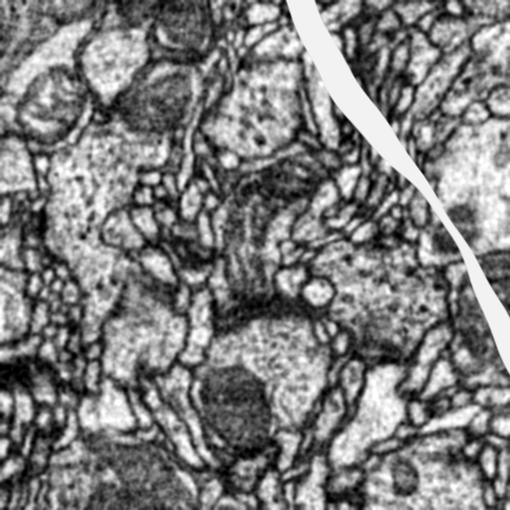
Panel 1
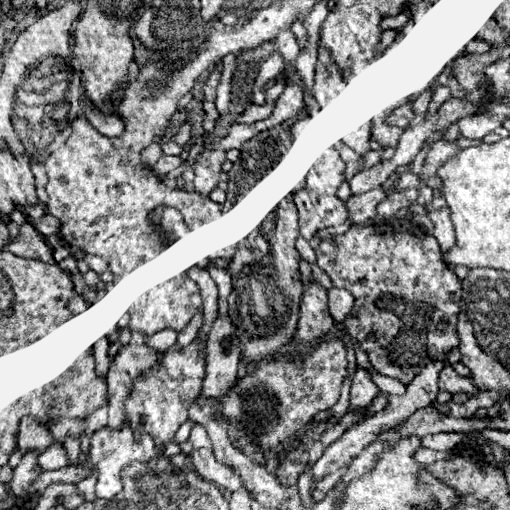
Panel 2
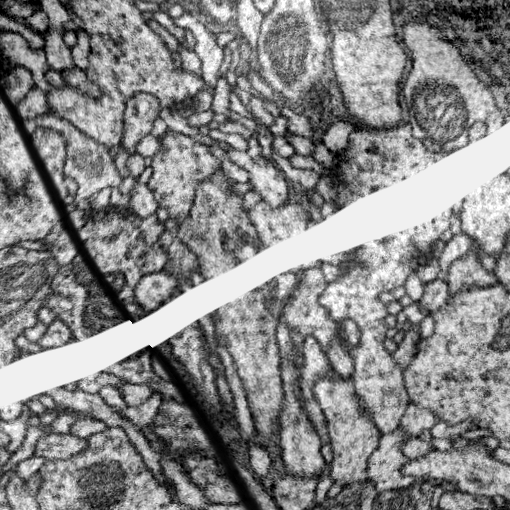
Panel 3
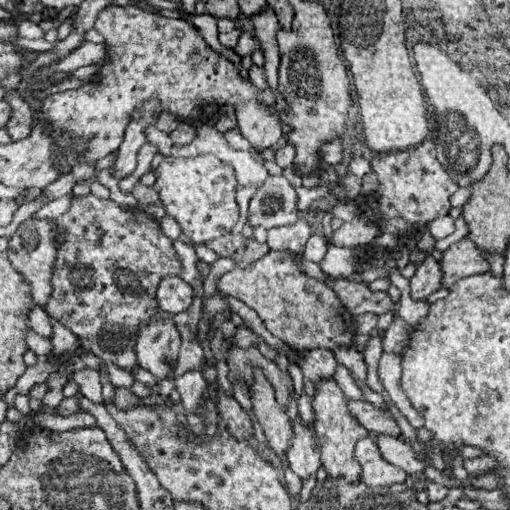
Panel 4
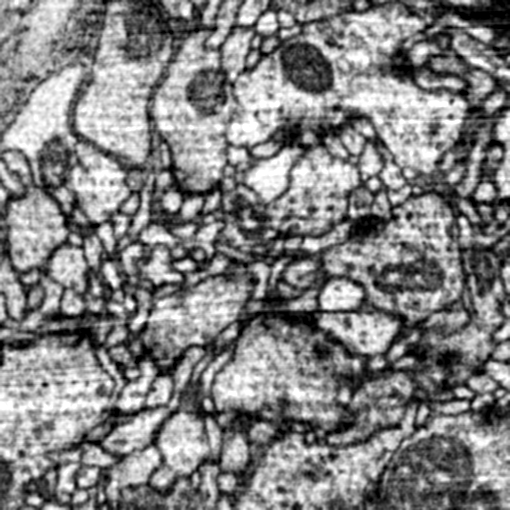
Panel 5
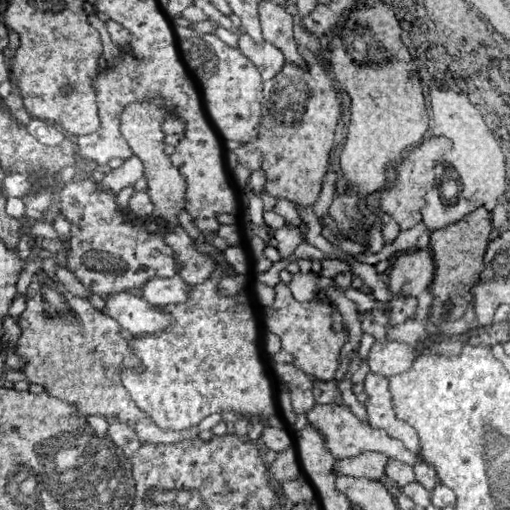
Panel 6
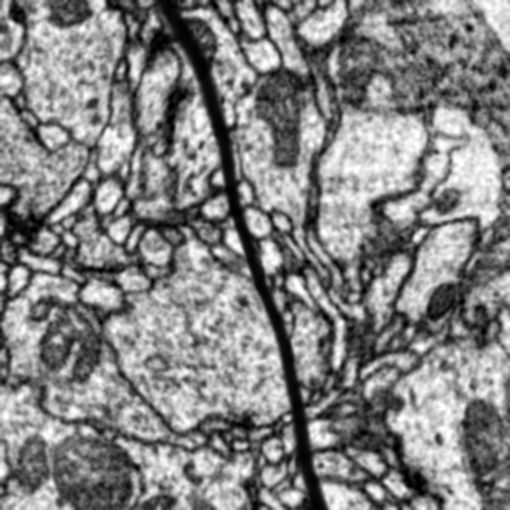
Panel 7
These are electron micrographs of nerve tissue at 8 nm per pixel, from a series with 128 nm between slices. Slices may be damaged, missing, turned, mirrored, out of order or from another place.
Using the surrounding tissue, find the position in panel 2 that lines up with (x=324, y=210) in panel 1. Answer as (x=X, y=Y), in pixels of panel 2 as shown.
(x=326, y=192)

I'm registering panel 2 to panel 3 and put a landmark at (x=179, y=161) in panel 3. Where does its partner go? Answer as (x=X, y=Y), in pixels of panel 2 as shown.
(x=311, y=179)

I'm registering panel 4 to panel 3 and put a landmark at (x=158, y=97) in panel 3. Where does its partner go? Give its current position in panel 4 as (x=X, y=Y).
(x=172, y=95)

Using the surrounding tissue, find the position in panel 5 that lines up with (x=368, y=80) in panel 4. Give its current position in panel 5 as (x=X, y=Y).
(x=140, y=86)

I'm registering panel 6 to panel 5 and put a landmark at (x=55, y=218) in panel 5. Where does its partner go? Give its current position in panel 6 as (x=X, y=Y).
(x=449, y=219)

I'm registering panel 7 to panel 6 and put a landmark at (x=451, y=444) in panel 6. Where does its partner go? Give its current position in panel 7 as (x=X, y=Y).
(x=446, y=455)

